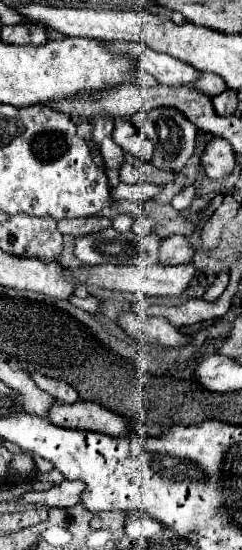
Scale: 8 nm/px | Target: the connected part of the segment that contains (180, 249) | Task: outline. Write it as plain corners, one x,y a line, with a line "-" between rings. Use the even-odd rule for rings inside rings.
170,235
164,243
162,243
162,257
160,263
164,265
180,265
186,263
194,257
194,247
192,243
184,237
184,235

